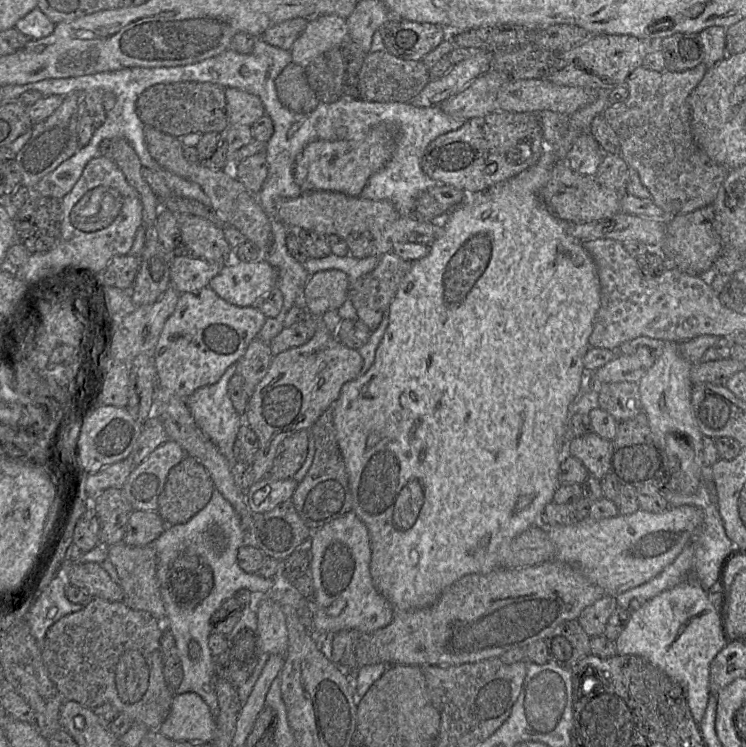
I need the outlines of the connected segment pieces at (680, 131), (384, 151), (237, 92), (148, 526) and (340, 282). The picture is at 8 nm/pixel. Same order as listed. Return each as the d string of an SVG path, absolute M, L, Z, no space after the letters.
M703 63L683 72L671 72L666 69L657 72L640 66L625 82L629 91L627 100L620 105L607 107L603 112L619 138L620 156L629 167L637 171L641 183L651 194L651 200L666 216L683 215L712 205L730 172L726 166L712 161L696 144L692 134L688 98L707 70L708 67Z
M389 123L374 126L361 140L313 140L304 147L295 161L294 181L302 193L321 190L357 197L368 179L391 159L394 149L395 129Z
M225 88L229 126L251 126L265 114L261 99L237 88Z
M134 510L126 525L123 542L131 546L146 546L157 539L166 527L158 510Z
M338 269L318 271L309 276L302 292L302 303L309 315L321 317L328 310L337 310L348 298L350 282L347 274Z

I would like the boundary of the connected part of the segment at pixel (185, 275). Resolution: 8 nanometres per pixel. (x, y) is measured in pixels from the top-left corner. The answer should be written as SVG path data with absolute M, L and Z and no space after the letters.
M186 252L176 254L170 268L170 286L179 293L200 290L208 286L224 264L194 257Z

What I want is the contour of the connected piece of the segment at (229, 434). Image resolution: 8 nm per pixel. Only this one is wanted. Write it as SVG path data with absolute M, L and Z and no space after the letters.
M236 363L231 364L216 383L198 388L186 399L186 404L196 424L227 458L232 457L238 430L244 422L243 415L235 410L228 394L228 382L236 370Z

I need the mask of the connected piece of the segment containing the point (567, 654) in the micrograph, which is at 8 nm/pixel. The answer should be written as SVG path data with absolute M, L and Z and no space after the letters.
M577 619L560 623L544 638L549 661L571 669L580 659L591 654L590 639Z

